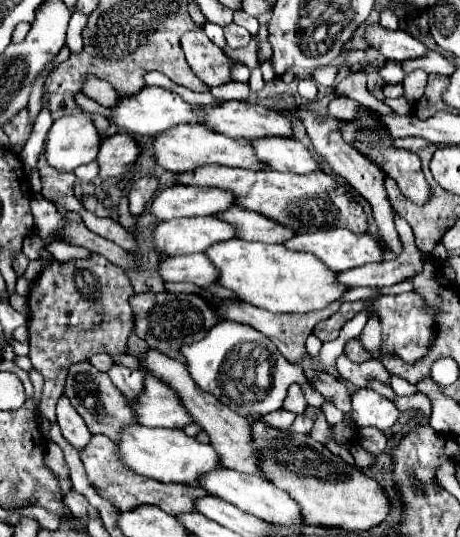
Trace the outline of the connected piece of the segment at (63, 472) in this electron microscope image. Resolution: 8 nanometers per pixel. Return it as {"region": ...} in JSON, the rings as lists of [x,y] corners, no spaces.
{"region":[[[55,442],[47,444],[47,454],[45,454],[45,464],[53,470],[53,474],[59,478],[61,484],[61,492],[67,494],[71,490],[71,480],[69,480],[69,470],[67,464],[63,460],[63,452]]]}

